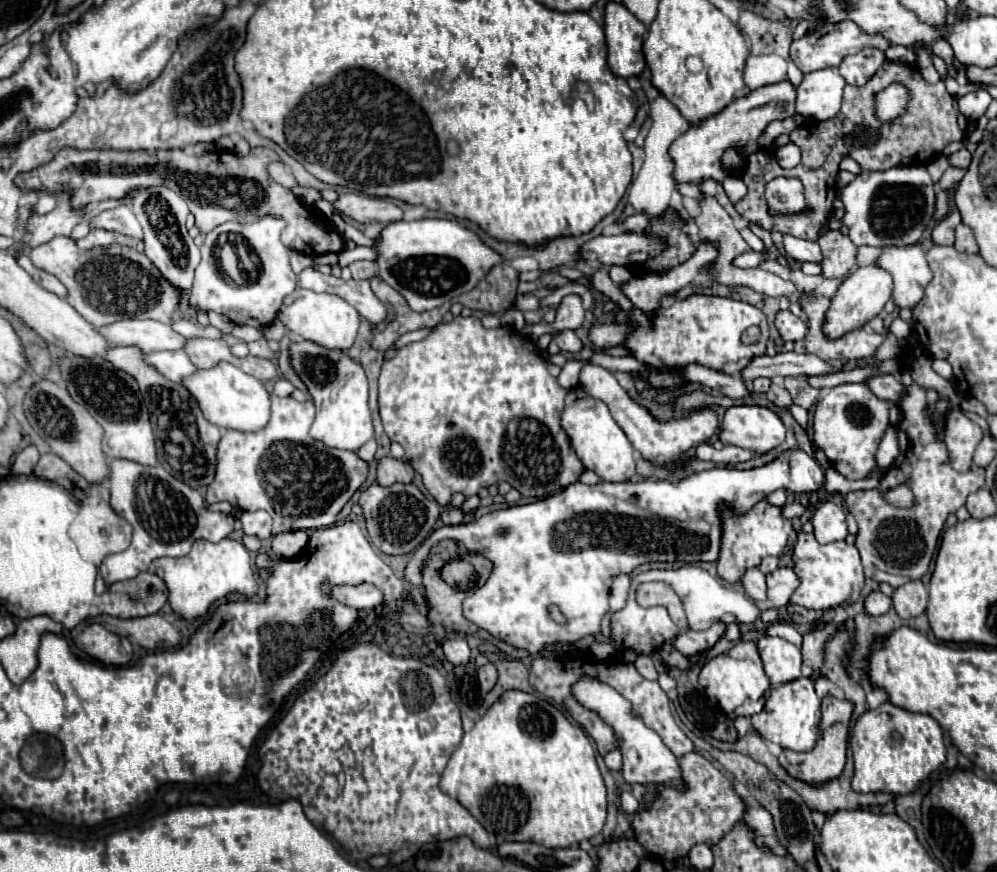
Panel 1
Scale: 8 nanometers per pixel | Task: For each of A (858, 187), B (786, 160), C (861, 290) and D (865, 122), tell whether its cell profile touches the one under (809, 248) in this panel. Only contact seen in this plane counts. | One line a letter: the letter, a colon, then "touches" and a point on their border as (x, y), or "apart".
A: apart
B: apart
C: apart
D: touches (799, 237)

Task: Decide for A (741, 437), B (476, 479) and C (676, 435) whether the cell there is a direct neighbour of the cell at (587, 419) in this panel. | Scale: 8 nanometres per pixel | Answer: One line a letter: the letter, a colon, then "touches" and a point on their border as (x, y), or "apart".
A: apart
B: touches (568, 435)
C: touches (612, 417)

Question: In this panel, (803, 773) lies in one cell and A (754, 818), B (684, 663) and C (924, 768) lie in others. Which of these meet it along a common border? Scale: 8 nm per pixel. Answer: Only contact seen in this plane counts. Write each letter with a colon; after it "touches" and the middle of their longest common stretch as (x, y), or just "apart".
A: apart
B: apart
C: touches (848, 736)

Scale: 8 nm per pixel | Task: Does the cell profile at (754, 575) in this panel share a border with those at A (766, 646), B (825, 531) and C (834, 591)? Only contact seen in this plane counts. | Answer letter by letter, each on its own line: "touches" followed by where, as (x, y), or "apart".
A: apart
B: apart
C: apart

